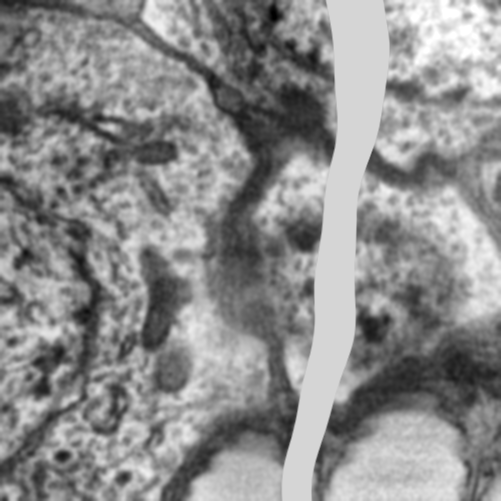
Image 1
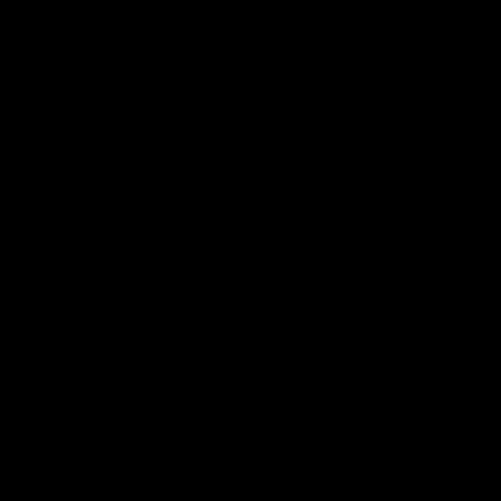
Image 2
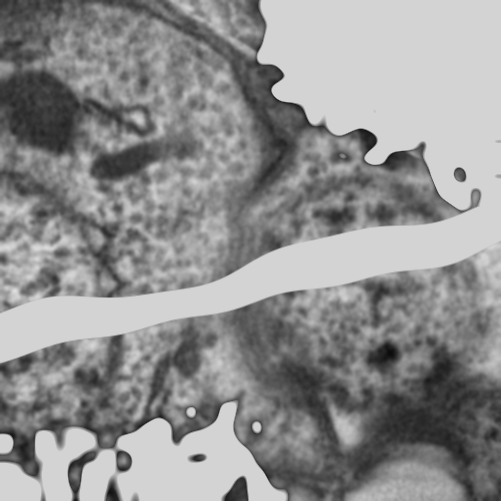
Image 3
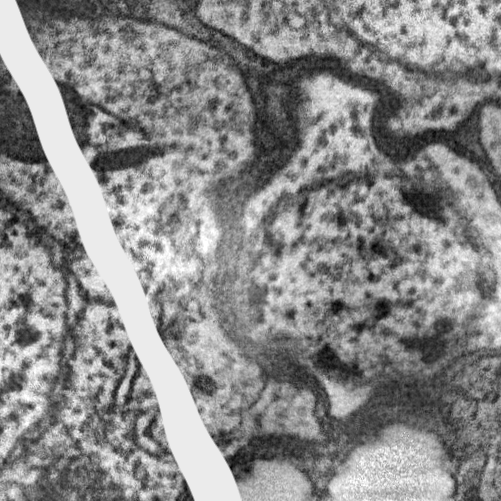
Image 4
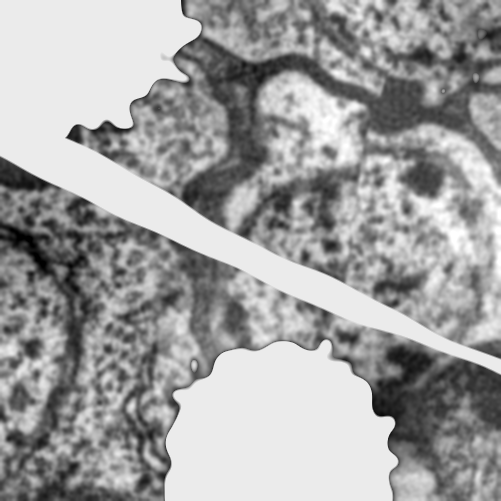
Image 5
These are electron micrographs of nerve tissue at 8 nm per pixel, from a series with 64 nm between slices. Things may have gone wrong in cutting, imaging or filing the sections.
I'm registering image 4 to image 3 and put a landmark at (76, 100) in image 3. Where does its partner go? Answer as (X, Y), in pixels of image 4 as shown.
(81, 104)

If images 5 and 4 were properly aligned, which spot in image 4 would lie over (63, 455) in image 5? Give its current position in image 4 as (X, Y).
(60, 435)

